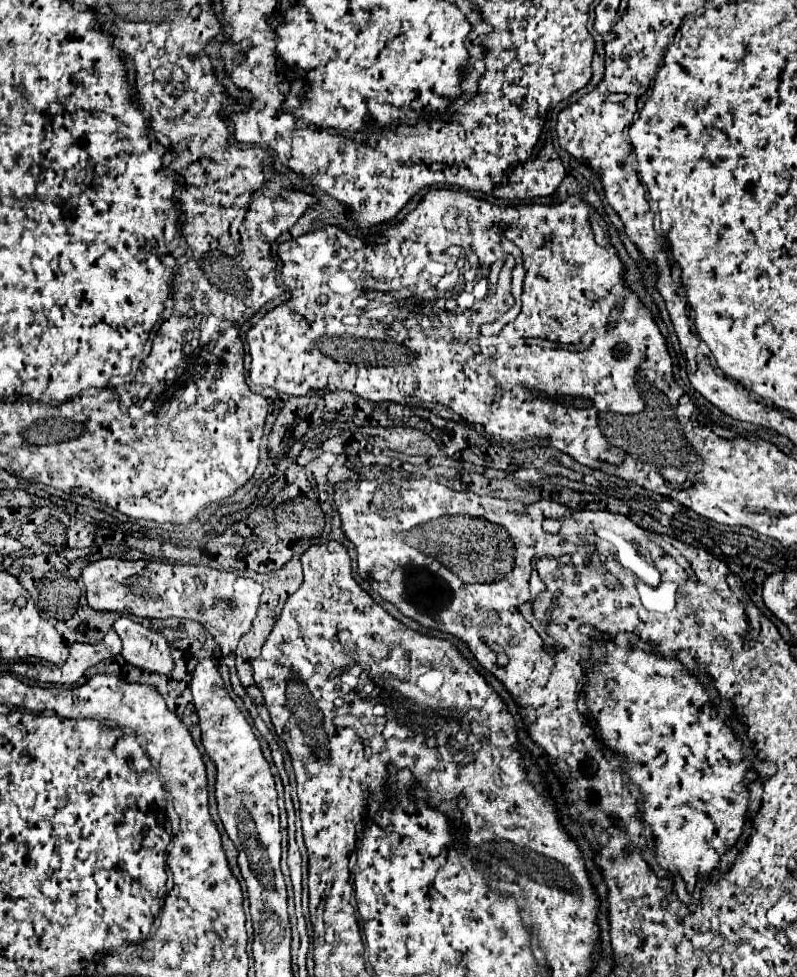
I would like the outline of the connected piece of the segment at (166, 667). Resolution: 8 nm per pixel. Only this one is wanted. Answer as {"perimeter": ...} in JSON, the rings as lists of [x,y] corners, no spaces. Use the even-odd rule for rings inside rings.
{"perimeter":[[[129,617],[117,619],[113,629],[123,641],[121,655],[129,665],[159,675],[169,675],[173,671],[175,661],[171,655],[171,645],[163,633],[147,629]]]}

